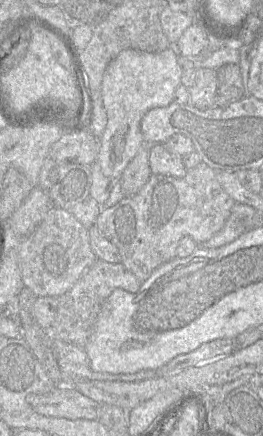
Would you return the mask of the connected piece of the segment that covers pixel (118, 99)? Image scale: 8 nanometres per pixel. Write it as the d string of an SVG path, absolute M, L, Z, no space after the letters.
M174 46L161 52L125 49L108 64L101 86L107 125L100 138L101 148L96 160L103 175L120 179L124 169L145 145L140 129L143 116L153 108L171 104L180 85L181 67L179 54Z

